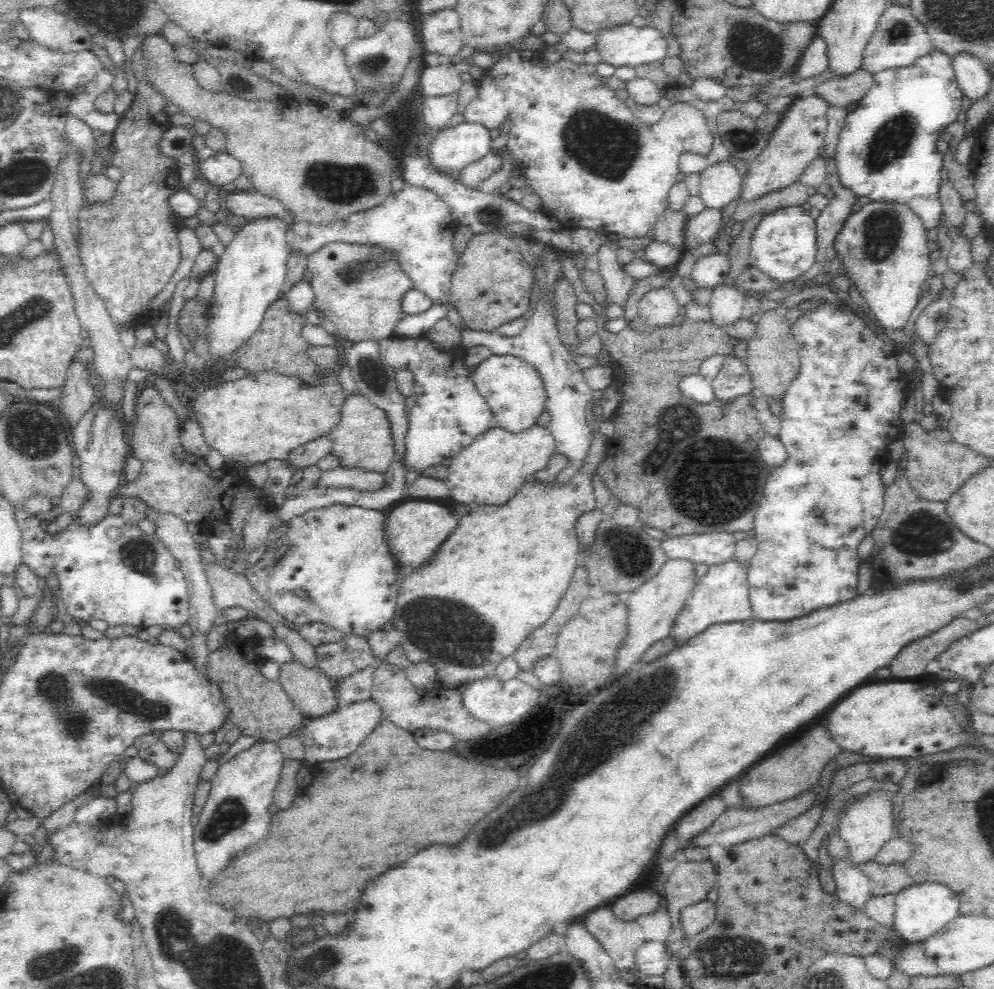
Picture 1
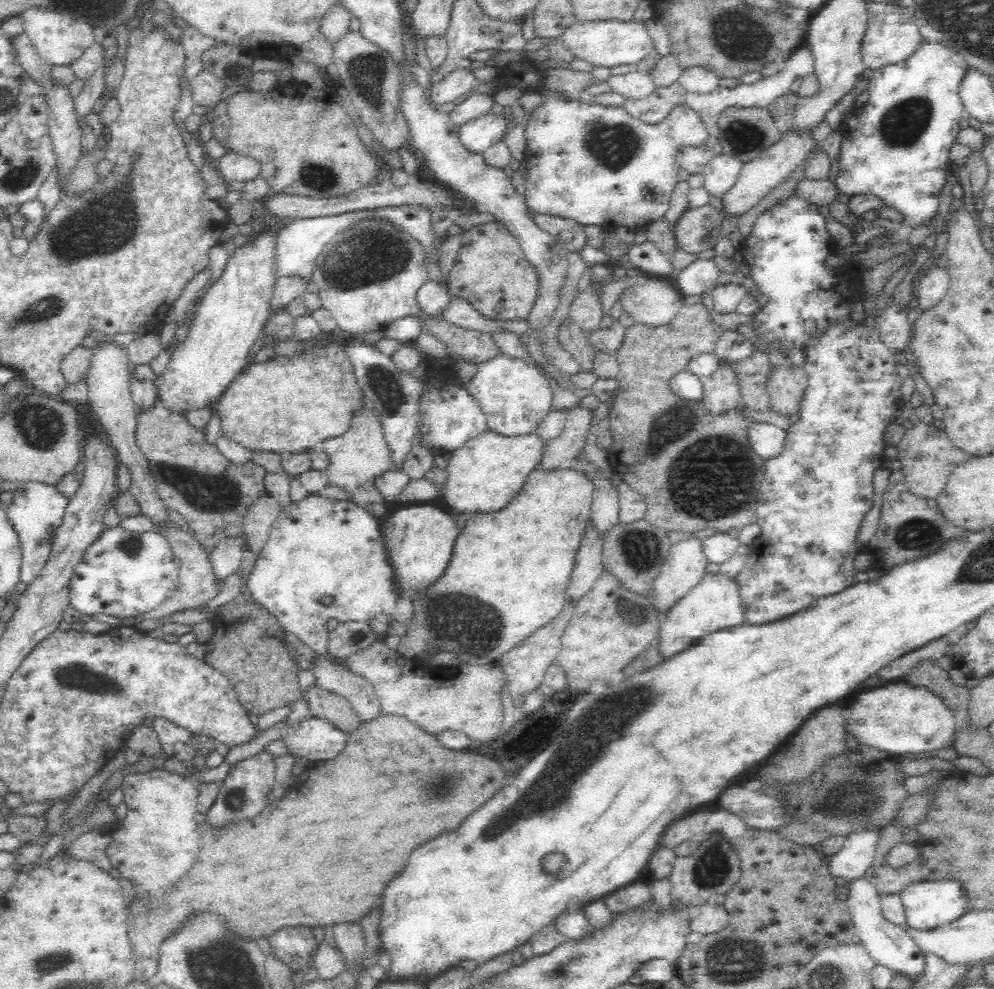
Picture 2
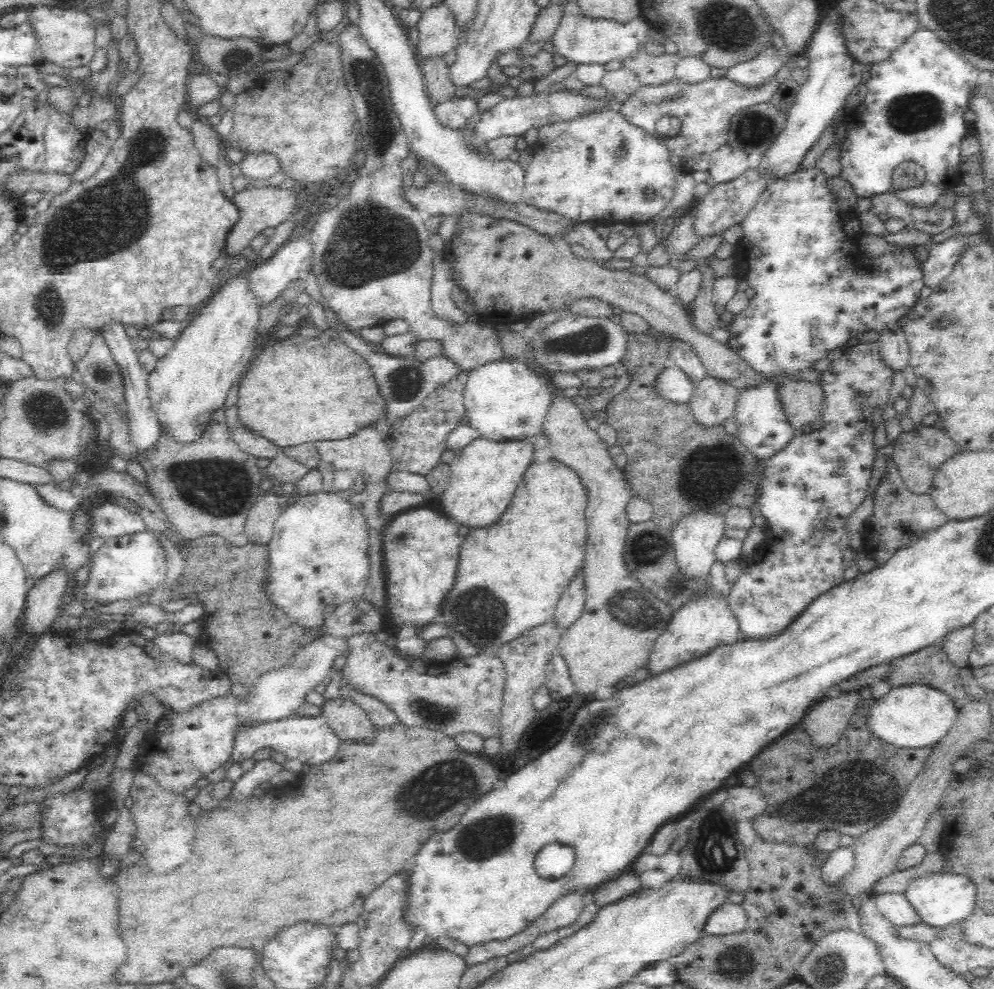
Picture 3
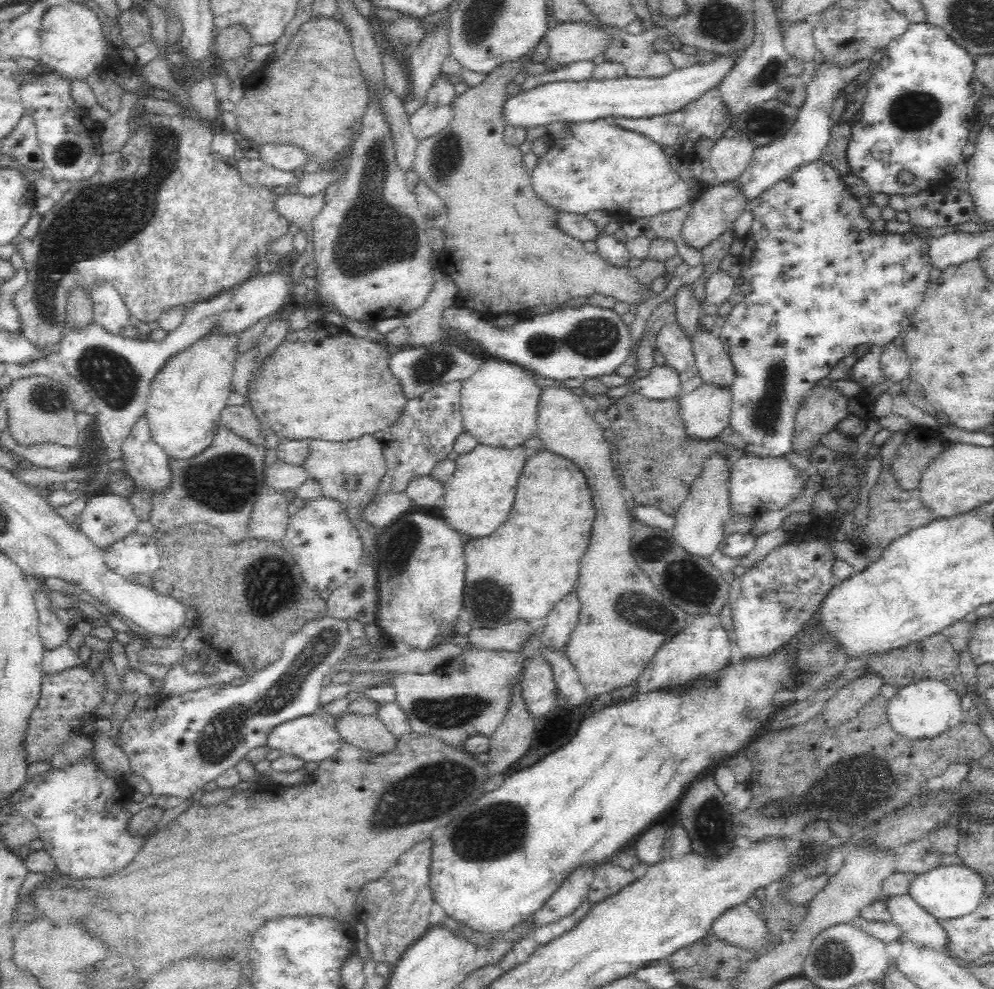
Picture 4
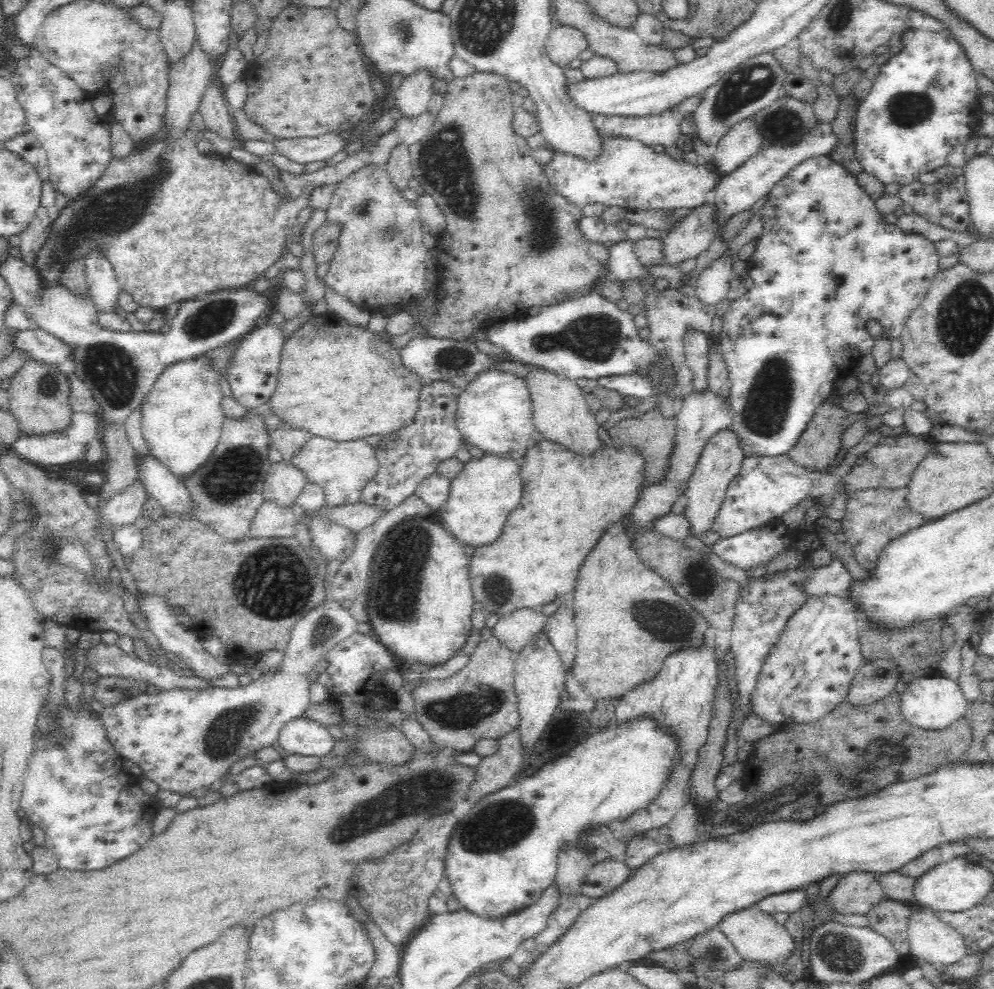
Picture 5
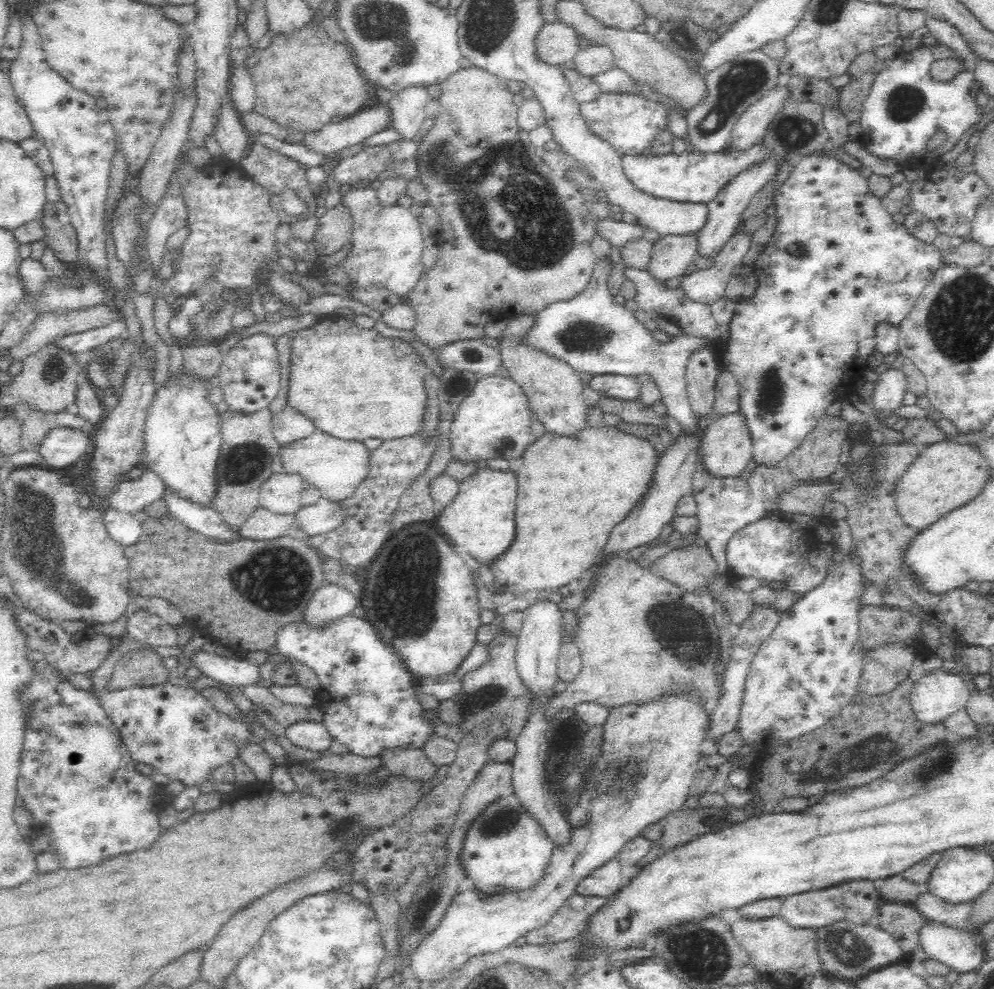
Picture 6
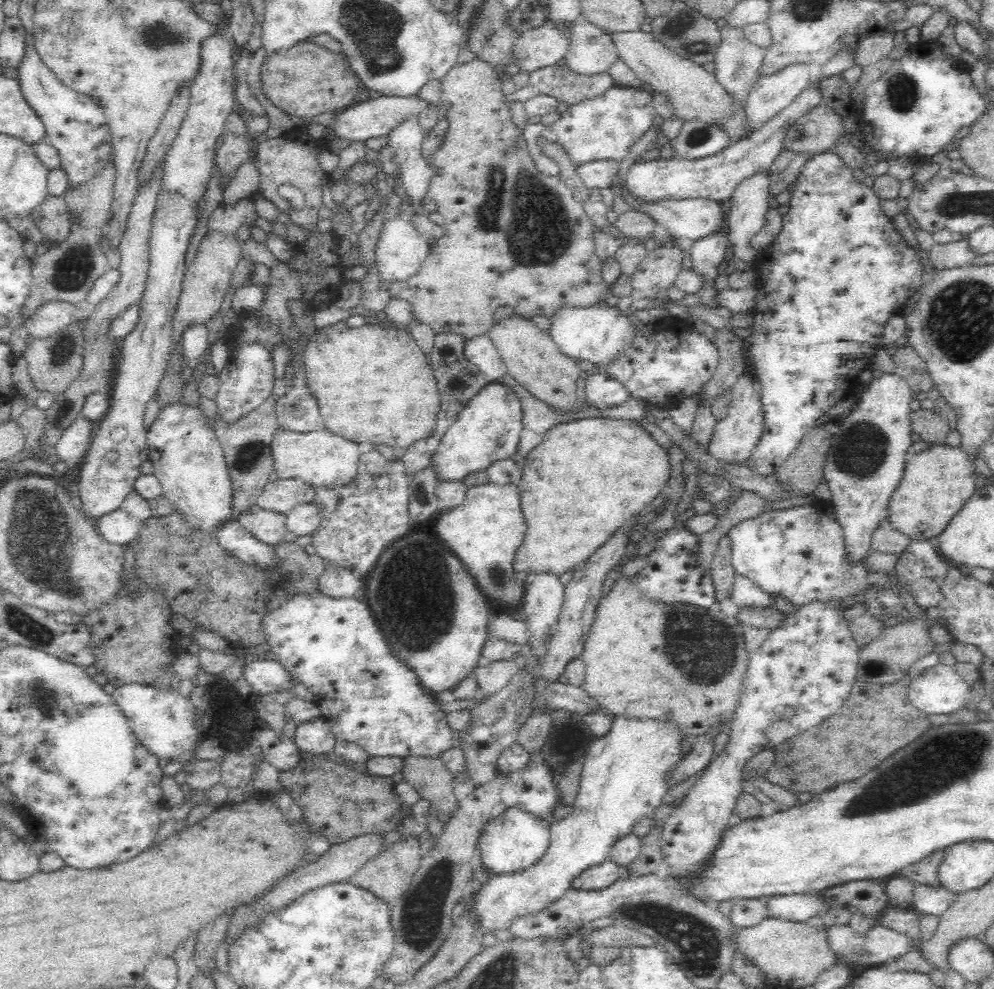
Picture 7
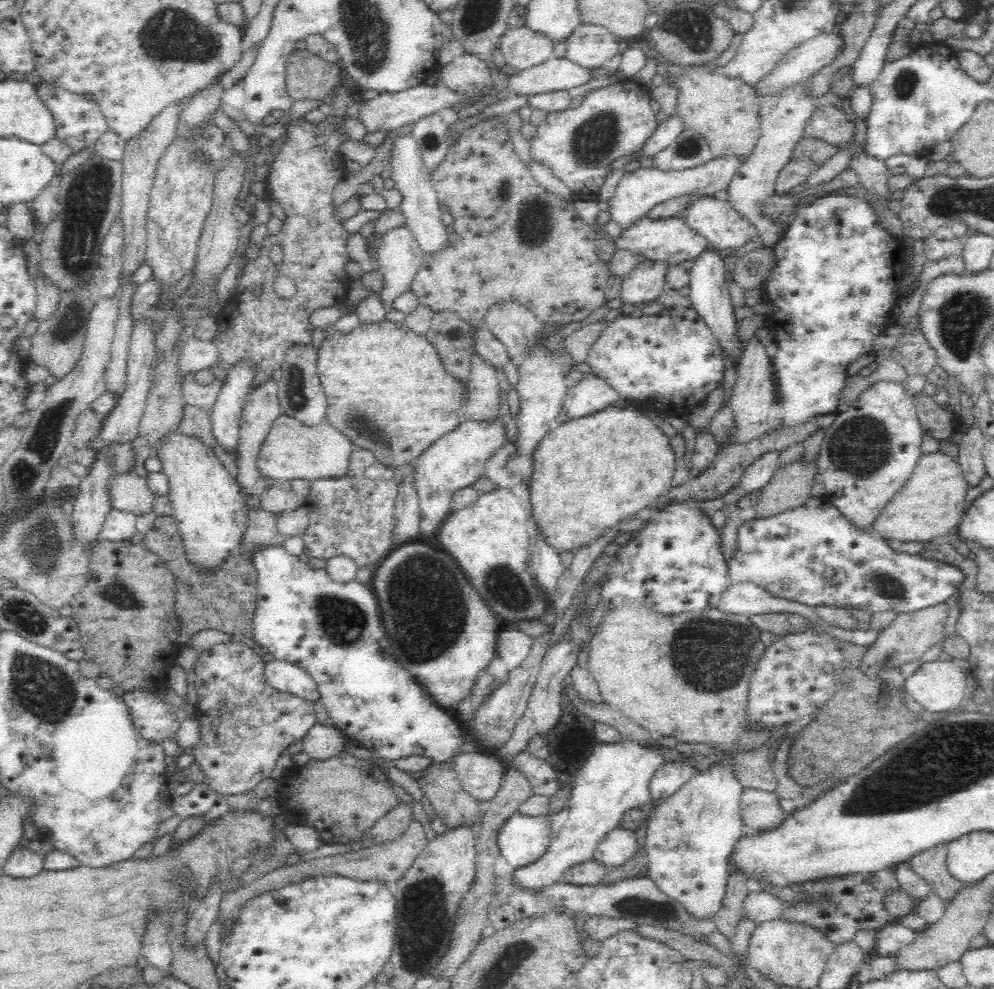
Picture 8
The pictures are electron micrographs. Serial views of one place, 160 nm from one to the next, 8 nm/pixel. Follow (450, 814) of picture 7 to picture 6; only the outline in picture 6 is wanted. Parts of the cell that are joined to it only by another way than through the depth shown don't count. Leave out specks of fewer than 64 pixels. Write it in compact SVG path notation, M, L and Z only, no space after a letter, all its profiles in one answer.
M392 748L380 752L385 768L393 775L403 776L412 782L426 784L438 774L438 765L418 748Z

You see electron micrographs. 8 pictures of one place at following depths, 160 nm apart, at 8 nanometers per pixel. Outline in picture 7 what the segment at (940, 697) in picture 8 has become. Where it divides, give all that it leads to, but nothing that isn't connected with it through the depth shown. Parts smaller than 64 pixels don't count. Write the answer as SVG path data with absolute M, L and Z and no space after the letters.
M939 663L912 679L909 697L924 713L949 715L969 706L970 688L952 664Z

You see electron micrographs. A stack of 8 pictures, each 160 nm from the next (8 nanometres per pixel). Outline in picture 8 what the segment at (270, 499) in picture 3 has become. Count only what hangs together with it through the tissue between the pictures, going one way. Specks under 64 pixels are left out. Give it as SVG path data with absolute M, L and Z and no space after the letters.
M254 508L249 511L248 517L250 524L239 546L239 554L252 563L252 554L268 546L280 545L284 537L276 530L275 513Z

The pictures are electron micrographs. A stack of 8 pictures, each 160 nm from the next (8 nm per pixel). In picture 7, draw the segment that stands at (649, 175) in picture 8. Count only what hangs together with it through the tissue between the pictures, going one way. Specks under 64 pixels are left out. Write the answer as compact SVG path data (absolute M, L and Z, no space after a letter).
M854 41L841 46L834 51L821 65L815 67L814 78L809 85L796 96L796 98L777 112L770 120L751 133L748 138L742 138L738 142L730 143L714 156L707 156L698 160L680 160L676 158L658 158L656 160L644 161L638 159L630 166L622 191L639 204L654 204L660 200L682 200L682 199L712 199L726 201L730 198L733 188L744 177L750 176L760 169L768 169L773 160L784 149L784 137L789 127L798 118L802 118L806 112L822 104L822 91L820 91L820 80L834 75L841 75L844 70L856 65L856 50L859 44Z

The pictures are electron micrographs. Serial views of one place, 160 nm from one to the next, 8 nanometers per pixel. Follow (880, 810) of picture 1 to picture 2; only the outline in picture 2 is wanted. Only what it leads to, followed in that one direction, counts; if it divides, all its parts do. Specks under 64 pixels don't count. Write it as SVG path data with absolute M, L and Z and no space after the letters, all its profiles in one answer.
M861 828L846 837L844 845L832 856L825 856L832 879L844 878L849 882L862 879L871 868L874 848L878 841L880 828Z

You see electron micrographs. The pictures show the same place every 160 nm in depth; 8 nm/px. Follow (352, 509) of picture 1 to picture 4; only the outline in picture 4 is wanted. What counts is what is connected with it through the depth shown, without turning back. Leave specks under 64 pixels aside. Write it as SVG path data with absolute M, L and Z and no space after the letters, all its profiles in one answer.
M324 496L301 504L300 510L290 516L286 536L279 542L294 553L308 585L320 592L340 586L354 574L358 557L363 551L360 535L344 509L335 500Z

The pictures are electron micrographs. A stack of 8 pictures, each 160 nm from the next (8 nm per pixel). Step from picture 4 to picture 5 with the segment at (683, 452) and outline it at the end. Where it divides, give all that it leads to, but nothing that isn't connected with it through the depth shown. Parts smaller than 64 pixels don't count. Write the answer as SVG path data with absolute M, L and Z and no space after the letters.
M656 409L647 411L637 418L627 418L610 426L608 433L616 447L622 443L640 446L638 449L642 449L644 456L648 456L643 486L648 480L660 480L664 472L666 472L667 456L673 449L675 426L676 421L674 417L666 418Z

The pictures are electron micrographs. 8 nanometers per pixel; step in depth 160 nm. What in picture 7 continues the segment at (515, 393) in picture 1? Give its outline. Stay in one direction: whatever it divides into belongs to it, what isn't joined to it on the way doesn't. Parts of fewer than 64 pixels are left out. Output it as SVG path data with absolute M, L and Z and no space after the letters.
M500 381L491 382L464 408L456 422L435 442L430 460L433 478L440 482L462 482L466 476L486 471L494 462L510 457L517 449L522 430L520 401Z

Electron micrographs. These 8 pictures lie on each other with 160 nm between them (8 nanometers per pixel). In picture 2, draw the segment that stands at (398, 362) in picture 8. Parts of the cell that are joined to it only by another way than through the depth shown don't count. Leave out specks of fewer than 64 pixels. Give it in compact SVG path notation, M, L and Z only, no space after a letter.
M345 342L308 343L294 356L277 355L264 362L250 363L232 380L228 391L214 404L213 410L221 418L222 434L247 449L256 448L279 453L299 453L323 440L342 436L350 428L352 418L364 408L363 389L356 379L355 366L345 350Z

